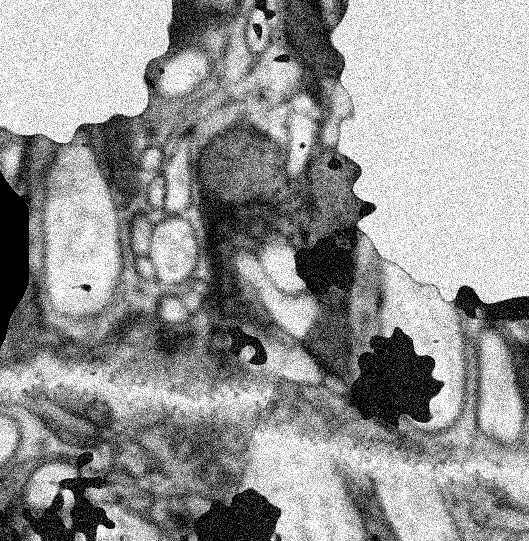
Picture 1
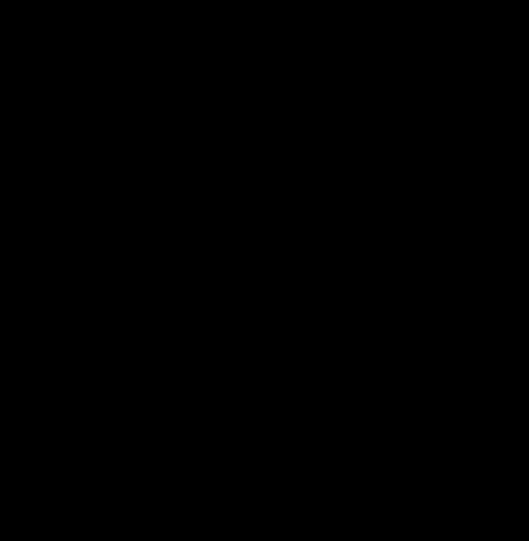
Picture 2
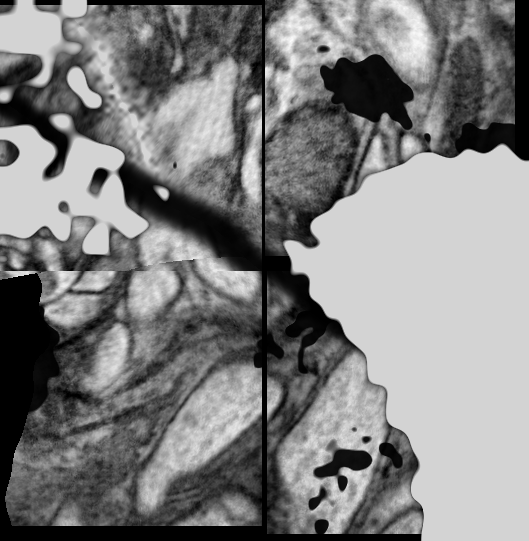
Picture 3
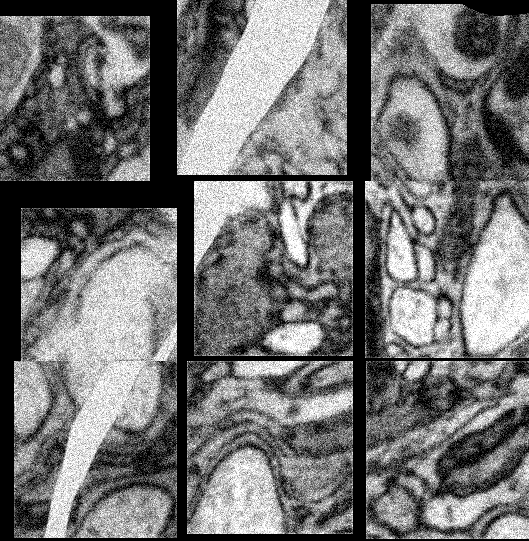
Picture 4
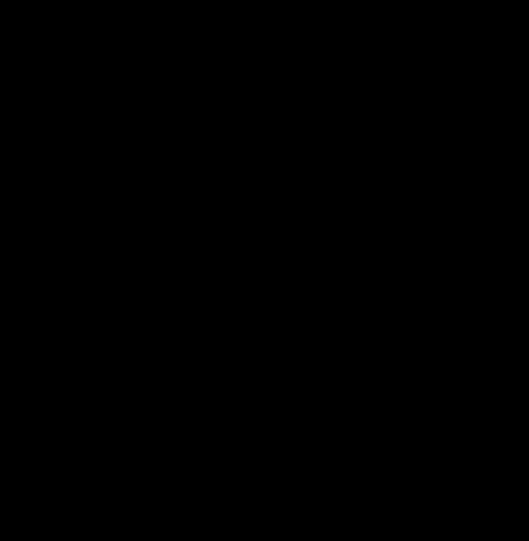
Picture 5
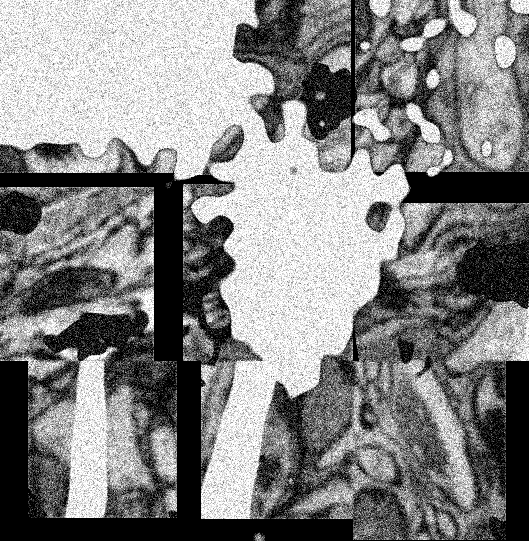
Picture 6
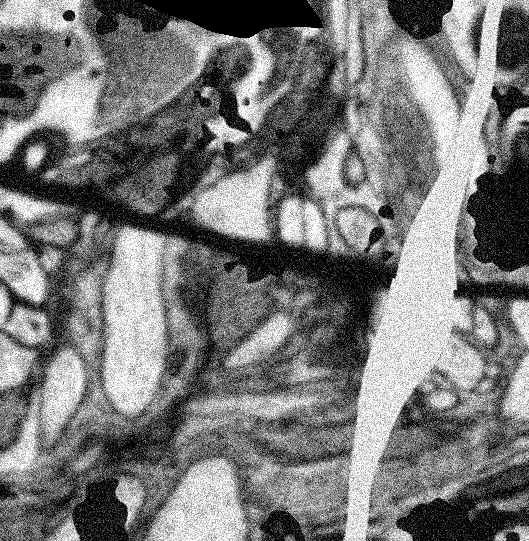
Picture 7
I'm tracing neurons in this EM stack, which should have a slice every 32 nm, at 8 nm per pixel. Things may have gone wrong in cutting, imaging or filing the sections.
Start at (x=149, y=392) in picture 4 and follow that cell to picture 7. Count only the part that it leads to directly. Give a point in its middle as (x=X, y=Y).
(x=135, y=349)

